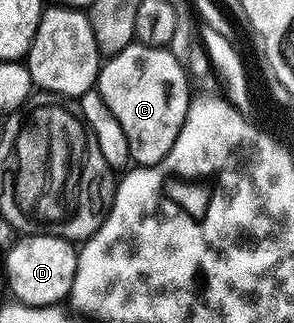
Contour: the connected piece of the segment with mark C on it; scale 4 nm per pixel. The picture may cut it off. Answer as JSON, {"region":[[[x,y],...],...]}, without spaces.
{"region":[[[137,41],[129,43],[99,66],[96,89],[104,97],[104,105],[112,109],[112,117],[120,121],[124,137],[128,137],[131,160],[139,167],[164,161],[192,105],[192,84],[176,57],[164,47],[148,47]]]}

